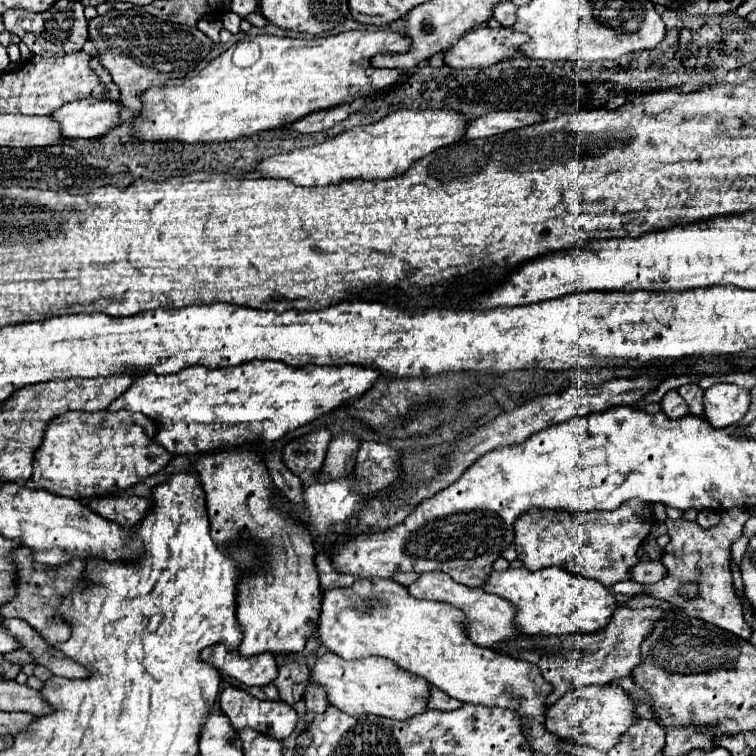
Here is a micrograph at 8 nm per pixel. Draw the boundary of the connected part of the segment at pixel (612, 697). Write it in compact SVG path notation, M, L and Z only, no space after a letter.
M583 686L579 690L567 692L553 706L547 708L545 726L561 740L577 742L583 746L591 746L599 752L607 752L611 746L617 744L619 736L627 732L631 722L635 722L633 706L635 700L629 698L619 686Z

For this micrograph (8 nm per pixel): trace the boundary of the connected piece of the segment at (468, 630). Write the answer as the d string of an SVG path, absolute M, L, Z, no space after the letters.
M427 572L427 574L419 574L419 578L413 584L409 584L407 590L415 598L439 600L439 602L447 602L447 604L459 608L465 614L465 634L477 646L493 648L499 642L517 636L515 626L513 626L515 608L507 600L503 600L495 594L487 594L483 588L469 588L463 584L457 584L455 580L451 580L451 576L447 576L443 572Z

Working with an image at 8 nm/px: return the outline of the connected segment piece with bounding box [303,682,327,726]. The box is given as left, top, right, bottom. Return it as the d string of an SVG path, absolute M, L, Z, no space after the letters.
M307 682L307 690L305 690L303 698L305 698L305 704L307 704L307 712L309 712L309 718L307 718L307 726L309 726L313 716L327 708L327 698L325 698L323 688L315 686L313 682Z

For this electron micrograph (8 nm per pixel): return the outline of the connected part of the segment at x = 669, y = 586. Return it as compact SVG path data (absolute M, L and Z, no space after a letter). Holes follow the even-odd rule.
M737 508L735 518L725 516L725 518L721 518L721 522L715 528L709 528L709 530L703 530L697 522L689 522L683 518L681 520L667 518L665 524L667 524L671 542L665 546L665 556L661 558L661 562L665 564L669 574L665 580L643 586L643 592L677 606L685 614L701 618L713 626L731 630L735 636L749 638L751 627L743 618L743 608L733 590L733 578L731 578L731 570L729 570L731 542L741 536L743 524L749 520L749 516L751 514L747 510ZM691 582L697 584L697 590L699 590L695 598L689 598L679 592L679 586L691 584Z

